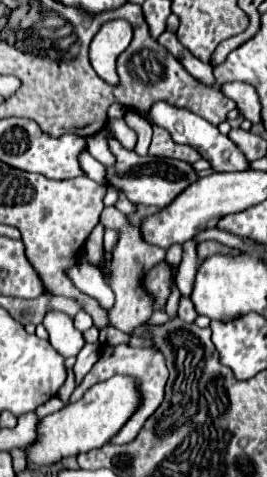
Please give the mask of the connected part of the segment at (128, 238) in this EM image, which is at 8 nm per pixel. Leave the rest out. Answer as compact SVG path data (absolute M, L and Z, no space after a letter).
M109 206L109 208L103 210L101 224L105 228L113 228L113 230L119 232L119 242L117 242L117 248L113 252L113 258L115 258L115 266L113 266L115 304L113 304L113 308L108 310L109 322L111 326L129 334L131 332L131 298L145 298L147 296L145 290L143 290L145 274L165 258L165 250L147 244L141 236L139 226L131 226L127 222L127 216L123 212L119 212L115 206Z

